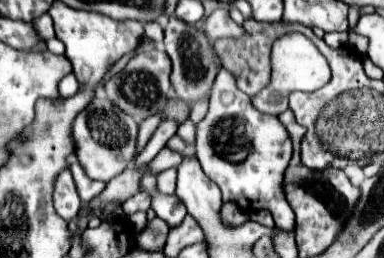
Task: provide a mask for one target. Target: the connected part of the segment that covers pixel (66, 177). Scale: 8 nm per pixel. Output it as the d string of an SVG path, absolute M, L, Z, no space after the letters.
M64 169L58 173L54 181L54 209L64 221L72 221L78 215L80 209L80 197L72 179L70 169Z

